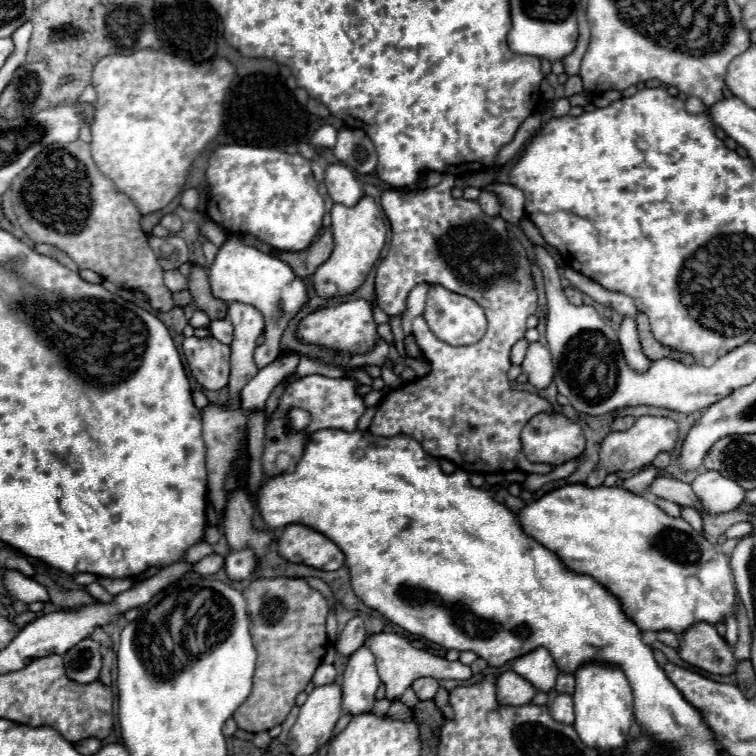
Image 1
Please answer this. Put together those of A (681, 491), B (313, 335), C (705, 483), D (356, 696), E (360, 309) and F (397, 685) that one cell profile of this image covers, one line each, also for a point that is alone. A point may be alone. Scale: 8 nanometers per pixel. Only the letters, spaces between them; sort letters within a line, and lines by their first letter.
A
B E
C
D
F

